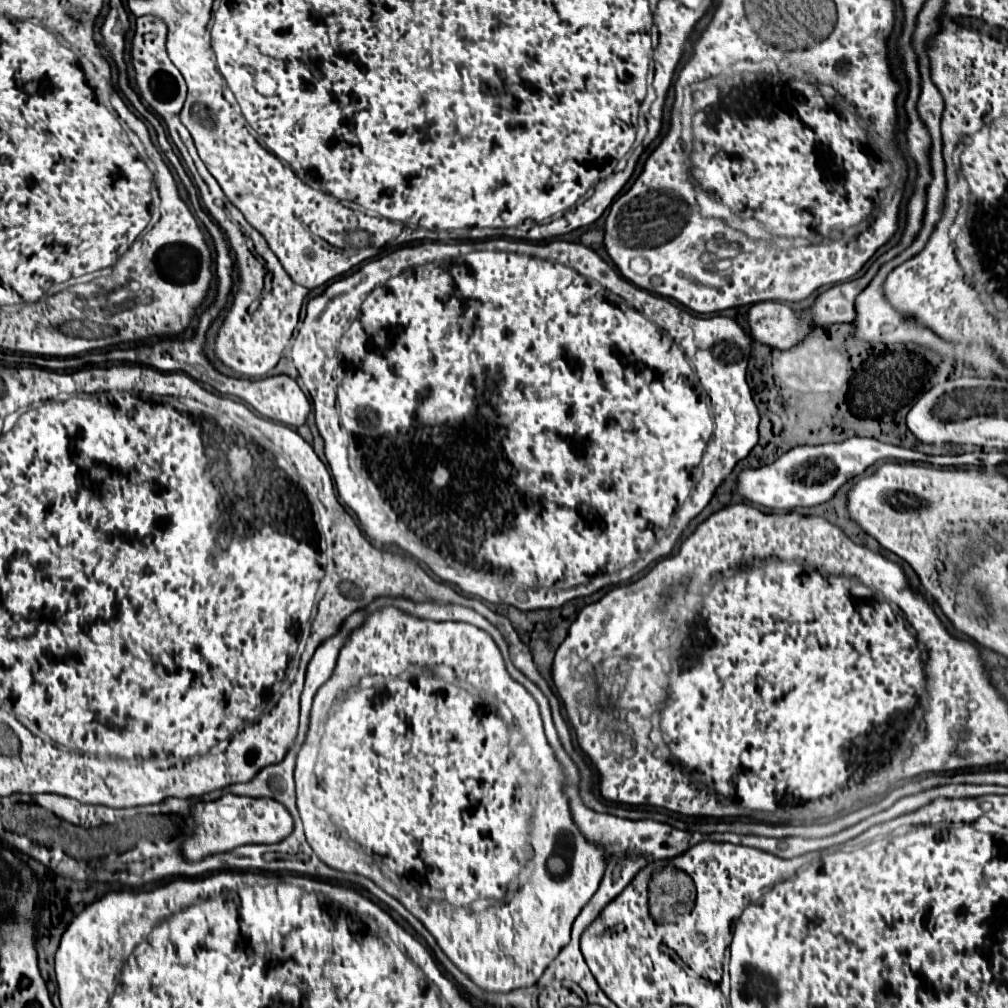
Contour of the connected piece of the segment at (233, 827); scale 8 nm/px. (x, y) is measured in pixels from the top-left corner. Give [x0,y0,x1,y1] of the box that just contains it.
[182,794,294,860]

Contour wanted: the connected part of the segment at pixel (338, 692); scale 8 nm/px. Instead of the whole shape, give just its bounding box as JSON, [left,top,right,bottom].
[294,606,604,992]

